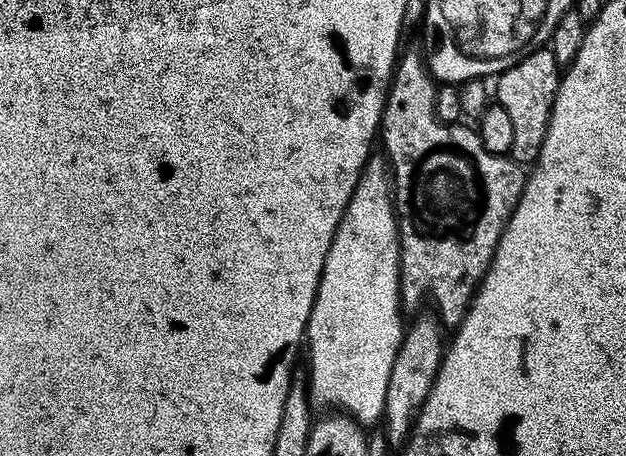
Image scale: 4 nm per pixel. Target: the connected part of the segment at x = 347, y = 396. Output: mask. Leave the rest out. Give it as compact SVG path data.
M373 155L364 164L358 187L354 187L354 195L330 243L306 330L306 384L313 406L334 405L338 408L335 410L343 411L364 427L379 422L384 416L386 383L390 383L390 367L394 367L394 355L398 355L406 328L405 322L400 322L400 232L389 173L390 166L383 156Z

